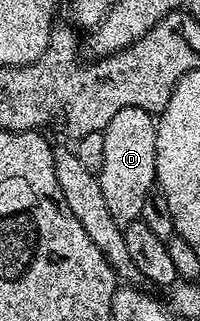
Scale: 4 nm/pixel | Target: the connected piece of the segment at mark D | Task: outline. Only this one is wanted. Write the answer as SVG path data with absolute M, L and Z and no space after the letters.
M122 107L103 131L104 154L98 171L102 196L121 227L141 220L143 201L156 185L156 117L138 107Z

